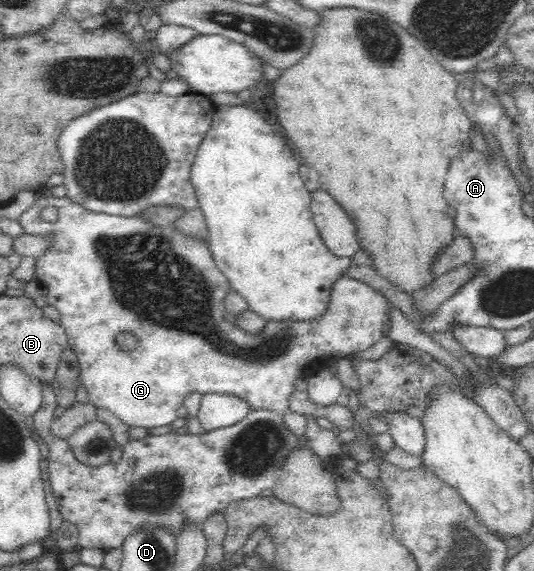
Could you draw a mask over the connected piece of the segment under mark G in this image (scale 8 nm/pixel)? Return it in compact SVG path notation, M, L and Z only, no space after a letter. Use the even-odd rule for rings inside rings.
M66 196L58 198L36 197L33 205L24 211L18 218L20 225L23 227L23 233L26 235L53 235L55 237L48 249L40 256L35 258L35 275L38 282L42 282L48 289L46 296L47 303L55 307L61 315L60 324L64 327L69 343L69 347L76 351L76 357L80 364L80 383L86 388L89 394L89 401L96 407L108 409L122 423L126 423L129 427L144 427L144 429L152 429L152 427L162 427L162 425L170 425L177 417L178 408L183 403L184 397L188 393L198 391L202 396L207 393L223 393L224 395L235 395L243 399L251 409L264 409L276 411L284 414L290 411L288 407L288 399L294 393L294 381L296 379L305 378L320 368L330 364L332 361L342 357L351 357L358 351L364 351L372 347L386 332L387 316L390 304L386 302L386 298L375 289L370 288L368 284L360 282L360 280L352 279L348 276L340 277L334 283L331 289L329 306L323 316L310 321L272 321L267 320L265 328L257 334L248 334L237 327L236 324L224 320L225 303L224 298L230 291L230 283L226 277L217 268L216 262L209 250L209 244L206 239L199 237L190 237L180 233L173 224L170 225L154 225L151 221L143 219L139 215L132 217L122 217L120 215L108 215L105 213L96 213L82 207L79 203L74 203ZM44 207L55 207L58 210L58 218L55 222L42 220L40 211ZM122 331L132 331L138 339L138 345L134 351L124 351L120 349L115 342L115 337Z

